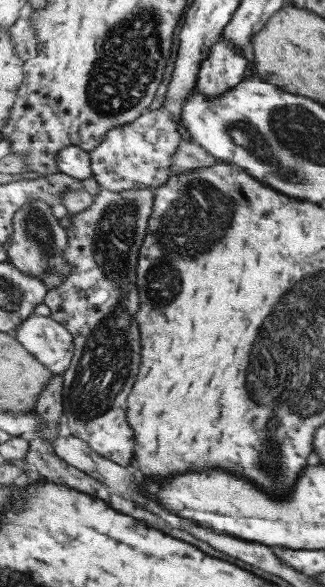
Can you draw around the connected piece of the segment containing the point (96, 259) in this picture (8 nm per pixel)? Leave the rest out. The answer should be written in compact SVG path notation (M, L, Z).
M149 186L127 189L121 192L100 188L94 198L94 204L89 209L72 214L73 221L66 229L69 246L65 250L64 259L73 265L73 272L65 278L65 282L51 288L45 304L51 308L51 317L63 324L74 337L75 355L71 365L64 373L65 389L63 403L65 415L71 435L87 440L87 443L97 449L97 453L113 459L119 465L139 465L135 461L135 431L129 425L129 395L135 387L135 381L142 369L143 344L139 330L139 284L137 283L139 255L141 247L147 238L147 229L154 211L156 190Z

